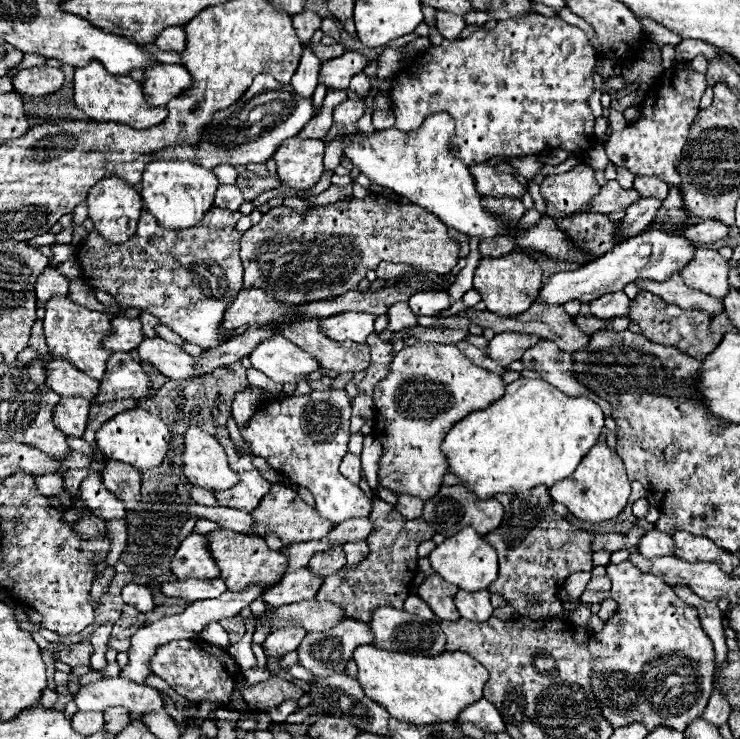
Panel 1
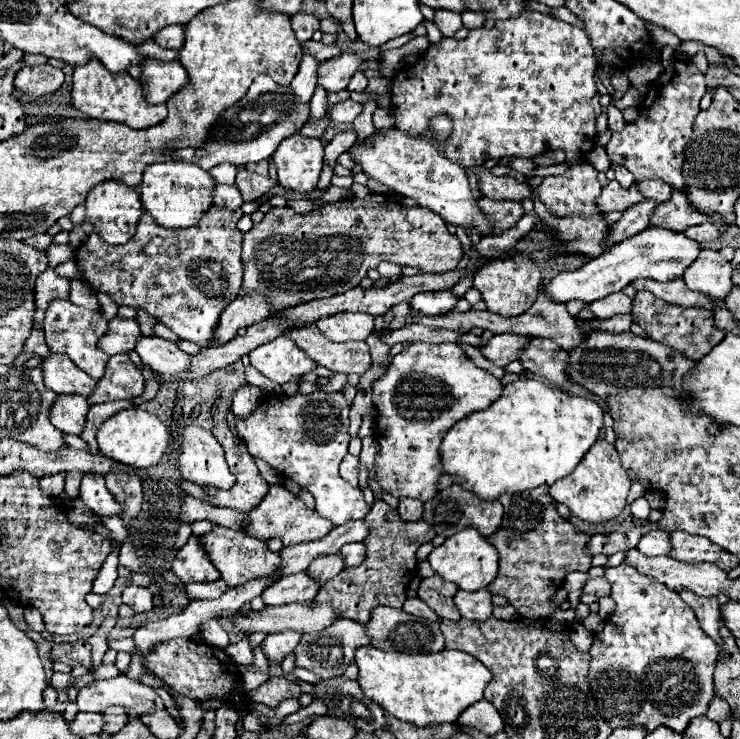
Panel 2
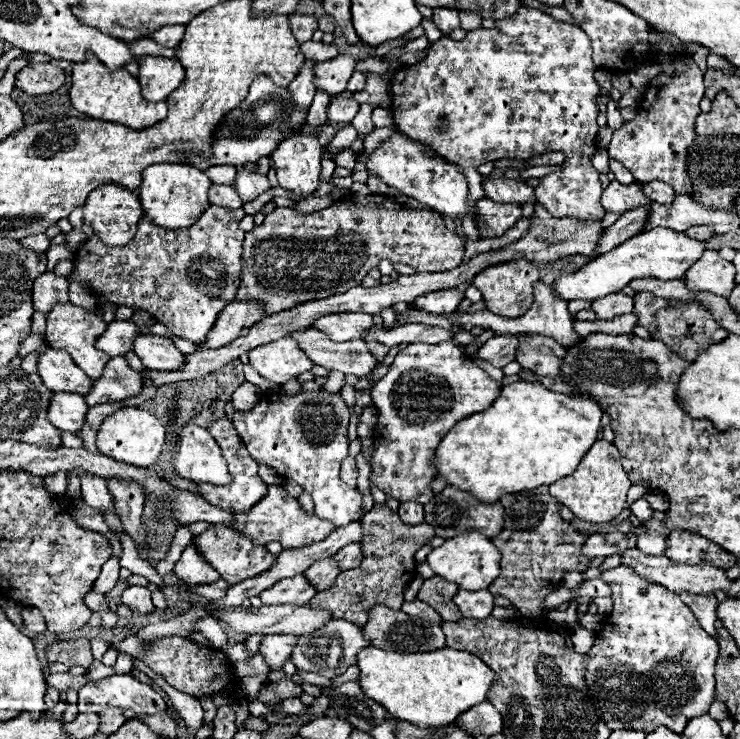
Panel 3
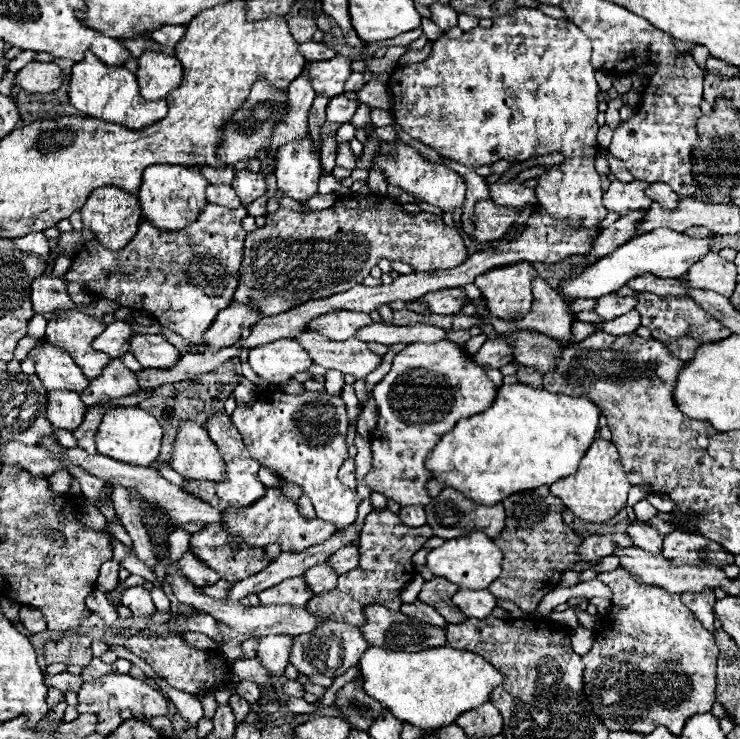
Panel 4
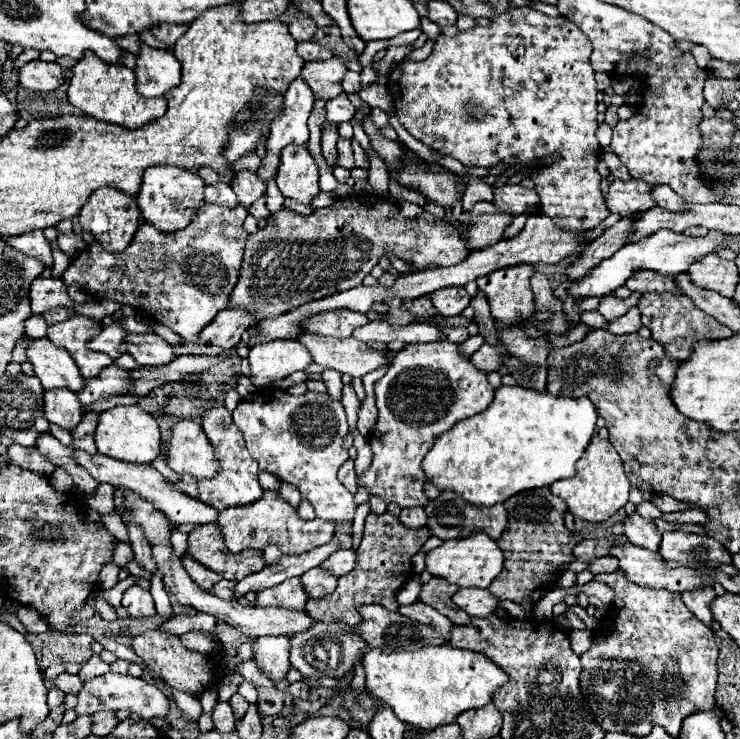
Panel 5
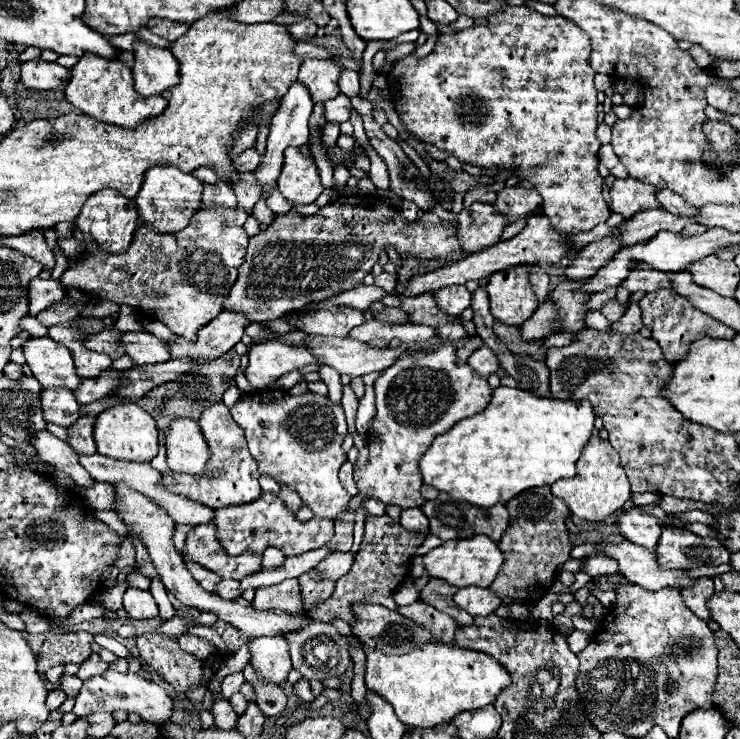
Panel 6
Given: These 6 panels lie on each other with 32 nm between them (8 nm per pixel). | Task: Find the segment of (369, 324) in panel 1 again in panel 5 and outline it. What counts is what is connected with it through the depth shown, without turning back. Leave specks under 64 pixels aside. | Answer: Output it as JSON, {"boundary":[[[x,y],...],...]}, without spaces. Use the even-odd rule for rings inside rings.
{"boundary":[[[336,308],[328,312],[320,312],[316,316],[310,316],[304,320],[302,330],[304,332],[316,332],[322,336],[334,336],[334,338],[348,338],[352,336],[352,330],[368,324],[370,320],[362,312],[354,312],[348,308]]]}

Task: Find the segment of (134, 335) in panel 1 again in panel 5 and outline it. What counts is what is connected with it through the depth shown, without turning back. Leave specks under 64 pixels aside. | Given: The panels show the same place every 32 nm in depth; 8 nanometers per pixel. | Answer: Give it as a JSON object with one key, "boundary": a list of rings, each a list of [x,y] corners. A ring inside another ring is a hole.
{"boundary":[[[114,322],[112,326],[106,326],[96,338],[90,340],[88,348],[96,350],[96,352],[104,352],[108,356],[112,356],[114,360],[122,354],[126,354],[126,346],[124,346],[124,336],[128,332],[124,328],[120,328],[118,322]]]}

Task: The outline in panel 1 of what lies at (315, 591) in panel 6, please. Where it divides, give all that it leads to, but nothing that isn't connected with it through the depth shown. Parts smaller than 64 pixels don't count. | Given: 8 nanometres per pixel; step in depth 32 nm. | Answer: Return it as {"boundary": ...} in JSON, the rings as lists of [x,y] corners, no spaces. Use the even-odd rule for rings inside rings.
{"boundary":[[[338,546],[330,552],[318,552],[310,560],[308,568],[312,568],[312,572],[316,572],[316,576],[320,576],[324,580],[326,576],[332,576],[332,572],[338,572],[340,568],[344,568],[344,564],[346,564],[346,556],[344,556],[342,548]]]}

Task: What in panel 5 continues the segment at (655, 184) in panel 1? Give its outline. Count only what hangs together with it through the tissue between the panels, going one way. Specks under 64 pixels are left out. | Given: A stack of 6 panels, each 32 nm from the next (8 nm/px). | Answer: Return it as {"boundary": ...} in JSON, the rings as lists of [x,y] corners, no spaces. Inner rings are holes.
{"boundary":[[[654,186],[652,198],[660,204],[660,208],[668,208],[668,212],[684,212],[686,202],[668,186]]]}

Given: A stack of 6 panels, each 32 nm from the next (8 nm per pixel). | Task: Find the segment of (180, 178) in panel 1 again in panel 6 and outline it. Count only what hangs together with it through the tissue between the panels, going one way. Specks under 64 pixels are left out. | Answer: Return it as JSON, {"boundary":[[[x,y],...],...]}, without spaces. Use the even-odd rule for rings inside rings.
{"boundary":[[[172,166],[150,168],[146,172],[140,192],[134,198],[142,224],[156,228],[156,232],[160,234],[172,234],[172,232],[184,230],[186,224],[190,224],[194,212],[200,208],[202,186],[204,184],[200,180],[196,180],[192,174],[186,174],[178,168],[172,168]]]}

